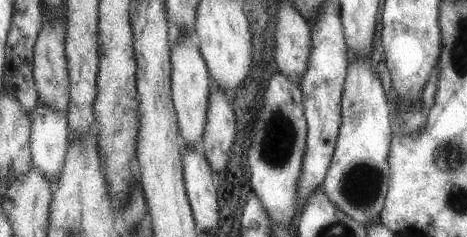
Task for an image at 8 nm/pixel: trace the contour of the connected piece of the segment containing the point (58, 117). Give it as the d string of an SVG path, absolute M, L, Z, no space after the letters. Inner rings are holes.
M37 99L35 107L28 114L31 115L29 117L30 165L54 183L63 167L65 147L71 133L66 111L53 111L51 107L39 103Z

